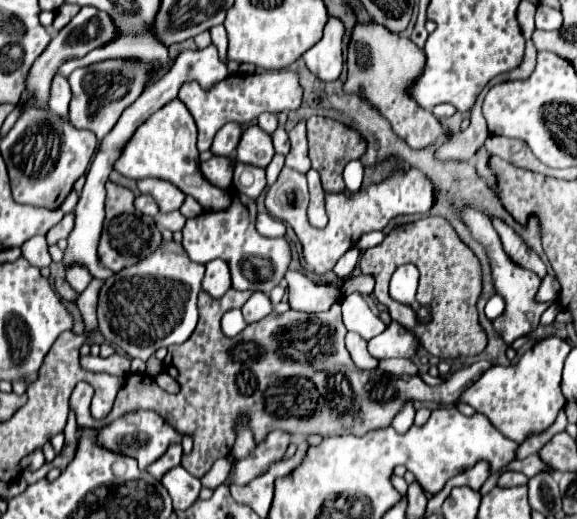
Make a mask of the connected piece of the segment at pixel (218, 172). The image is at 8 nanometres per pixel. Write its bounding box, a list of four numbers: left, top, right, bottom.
[201,156,235,188]

